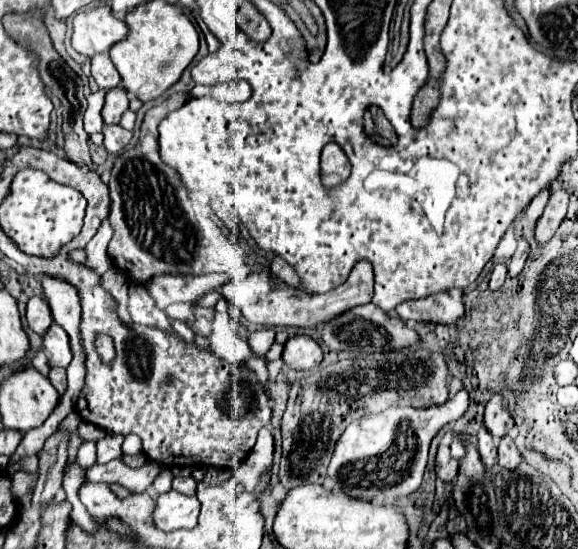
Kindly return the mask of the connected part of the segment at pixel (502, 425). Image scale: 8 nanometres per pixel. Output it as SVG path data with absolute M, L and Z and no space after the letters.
M493 394L493 398L487 402L485 408L485 426L487 430L499 440L505 434L509 434L513 430L513 418L509 414L507 404L503 404L503 396L501 394Z

